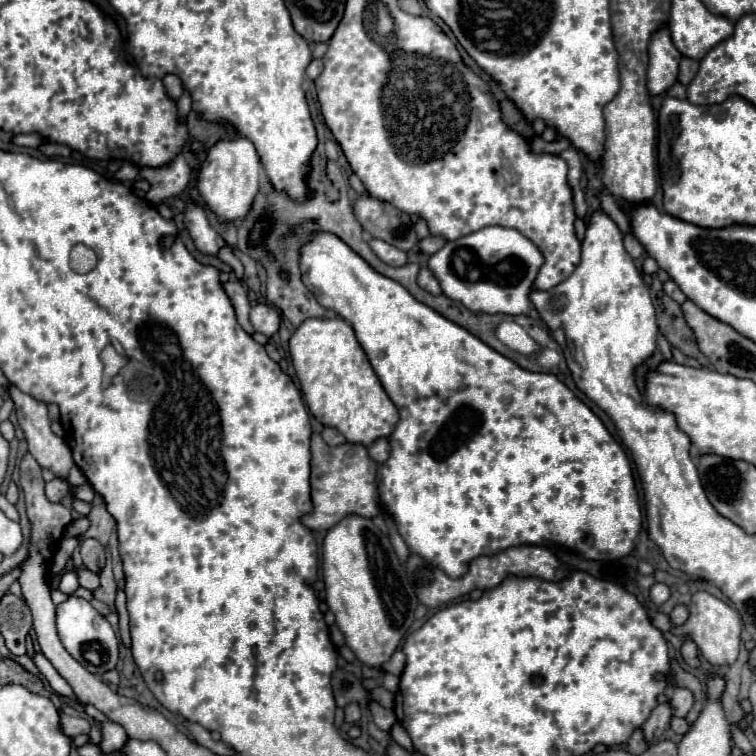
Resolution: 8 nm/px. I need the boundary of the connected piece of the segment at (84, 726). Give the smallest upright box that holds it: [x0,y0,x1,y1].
[61,712,91,738]

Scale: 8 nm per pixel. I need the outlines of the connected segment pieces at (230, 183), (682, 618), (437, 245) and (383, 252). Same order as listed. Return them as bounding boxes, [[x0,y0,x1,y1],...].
[[199,136,261,220],[671,604,689,626],[421,236,447,254],[369,240,407,266]]

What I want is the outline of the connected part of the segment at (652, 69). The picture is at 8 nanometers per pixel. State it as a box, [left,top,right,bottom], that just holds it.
[647,28,681,96]

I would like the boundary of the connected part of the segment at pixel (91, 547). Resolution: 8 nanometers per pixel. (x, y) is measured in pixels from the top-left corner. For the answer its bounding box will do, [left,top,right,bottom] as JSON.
[81,538,105,572]

